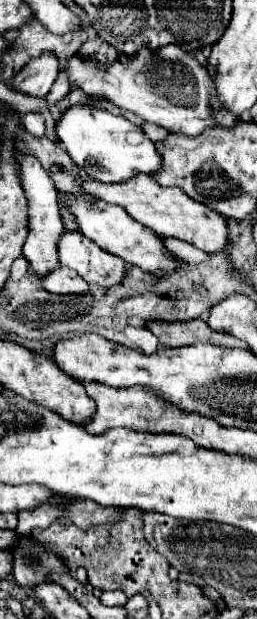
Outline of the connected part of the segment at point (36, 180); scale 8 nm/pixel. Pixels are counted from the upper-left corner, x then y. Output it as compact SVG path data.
M18 154L18 162L22 166L22 186L24 186L24 194L28 200L28 222L30 222L30 232L28 232L28 240L24 244L22 256L28 262L28 272L44 278L46 274L50 274L52 270L60 266L58 240L64 234L64 226L60 224L60 212L58 212L58 202L56 202L58 192L54 188L52 178L48 176L46 170L42 170L36 158L24 158L22 154Z

